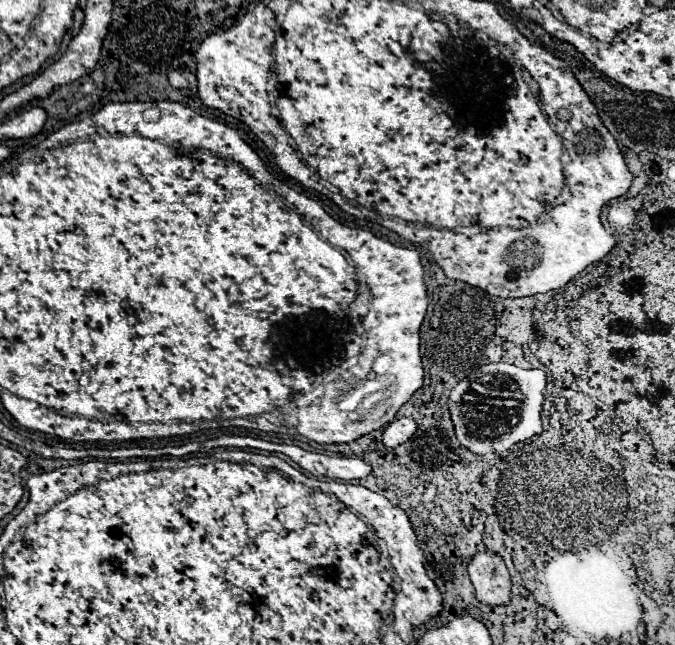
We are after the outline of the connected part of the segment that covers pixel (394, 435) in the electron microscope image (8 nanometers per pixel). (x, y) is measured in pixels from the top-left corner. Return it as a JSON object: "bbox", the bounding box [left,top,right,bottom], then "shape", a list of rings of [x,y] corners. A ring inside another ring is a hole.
{"bbox":[382,416,416,448],"shape":[[[408,416],[396,418],[386,426],[386,430],[382,434],[382,444],[386,448],[396,448],[402,442],[406,442],[414,432],[416,432],[416,422],[412,418],[408,418]]]}

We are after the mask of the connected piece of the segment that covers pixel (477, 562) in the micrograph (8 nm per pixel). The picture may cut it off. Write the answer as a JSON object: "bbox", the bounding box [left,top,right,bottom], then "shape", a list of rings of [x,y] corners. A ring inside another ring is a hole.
{"bbox":[468,552,510,606],"shape":[[[480,552],[474,556],[472,564],[468,564],[468,574],[470,574],[470,582],[474,584],[474,592],[478,602],[488,604],[488,606],[506,606],[510,602],[510,576],[506,570],[504,560],[494,554],[494,552]]]}

